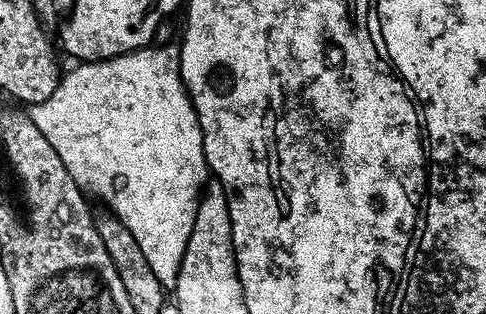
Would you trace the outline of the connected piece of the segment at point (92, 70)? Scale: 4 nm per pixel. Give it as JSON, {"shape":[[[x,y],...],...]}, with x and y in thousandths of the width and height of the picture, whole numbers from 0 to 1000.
{"shape":[[[356,137],[280,156],[214,194],[154,204],[160,210],[121,255],[115,290],[91,328],[64,334],[53,354],[91,443],[107,455],[152,580],[187,631],[204,627],[226,662],[220,669],[272,736],[272,761],[288,774],[305,850],[313,850],[335,914],[366,904],[370,838],[428,573],[420,443],[399,322],[374,261],[366,159],[368,146]]]}

